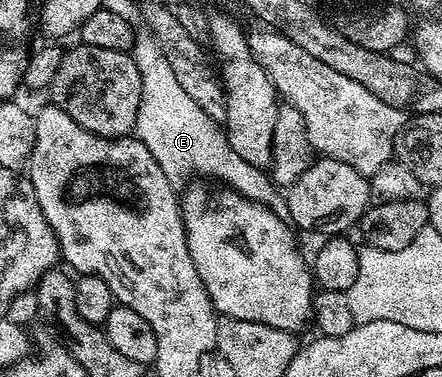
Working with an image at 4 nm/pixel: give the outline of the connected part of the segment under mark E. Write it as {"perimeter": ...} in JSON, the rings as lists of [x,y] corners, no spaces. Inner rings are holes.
{"perimeter":[[[146,31],[136,32],[129,50],[132,59],[137,63],[137,71],[141,77],[139,92],[139,110],[135,116],[134,136],[145,147],[149,147],[149,155],[157,159],[157,163],[168,177],[178,179],[186,173],[200,173],[203,177],[216,177],[216,182],[230,187],[250,201],[271,203],[277,192],[270,176],[262,168],[251,166],[241,159],[230,147],[224,130],[211,117],[185,95],[181,83],[173,76],[165,55],[161,55],[161,47]]]}

